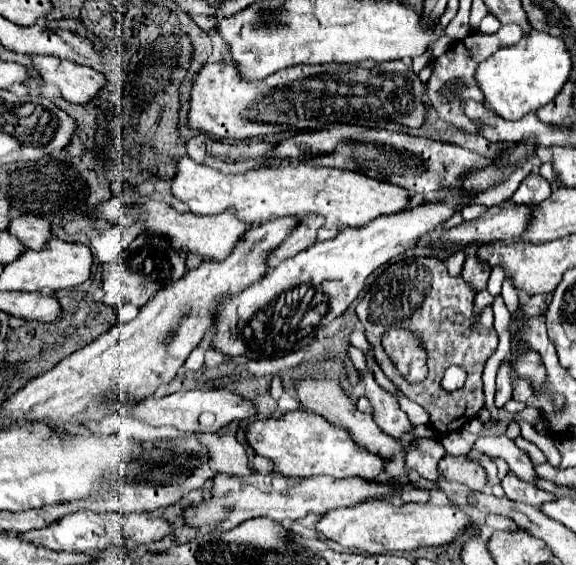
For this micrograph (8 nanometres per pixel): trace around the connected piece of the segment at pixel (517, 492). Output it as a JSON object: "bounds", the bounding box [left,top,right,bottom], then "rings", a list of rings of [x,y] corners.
{"bounds":[502,472,556,508],"rings":[[[512,472],[502,480],[502,488],[504,488],[504,492],[506,492],[506,496],[510,500],[516,500],[516,502],[522,502],[522,504],[530,504],[530,506],[536,506],[536,508],[540,508],[548,500],[556,500],[556,496],[552,492],[538,490],[534,484],[520,480]]]}

